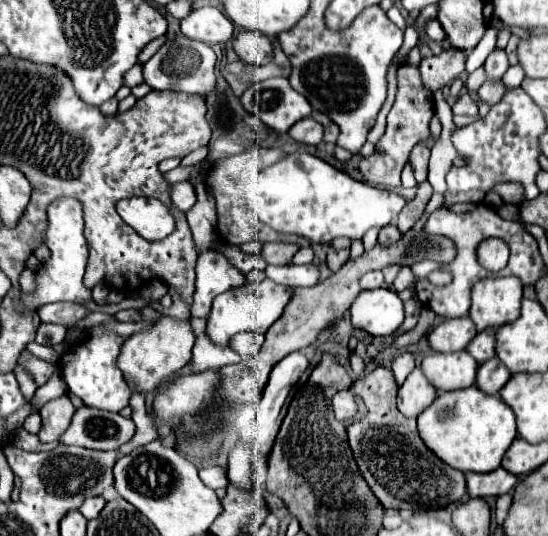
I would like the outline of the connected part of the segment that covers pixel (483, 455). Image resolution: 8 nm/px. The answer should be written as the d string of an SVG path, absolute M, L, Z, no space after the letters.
M476 385L456 391L442 391L436 401L418 417L418 433L424 443L450 467L468 471L494 471L516 437L514 411L496 395L486 395Z

